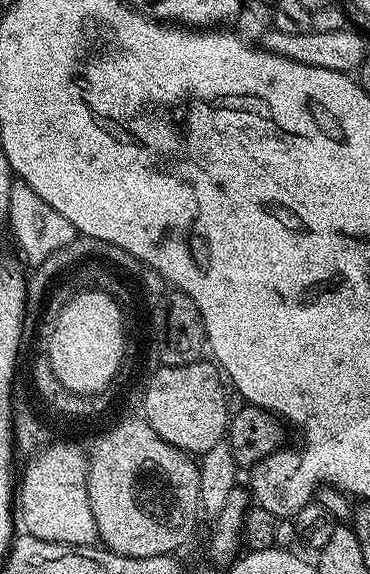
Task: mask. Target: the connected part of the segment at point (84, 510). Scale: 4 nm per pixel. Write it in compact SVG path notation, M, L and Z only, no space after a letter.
M56 440L47 448L39 451L26 463L27 470L21 473L21 484L17 489L17 513L30 536L45 539L62 545L94 545L99 541L97 523L93 519L93 507L89 503L87 490L87 463L89 457L75 445L66 445L65 442Z

